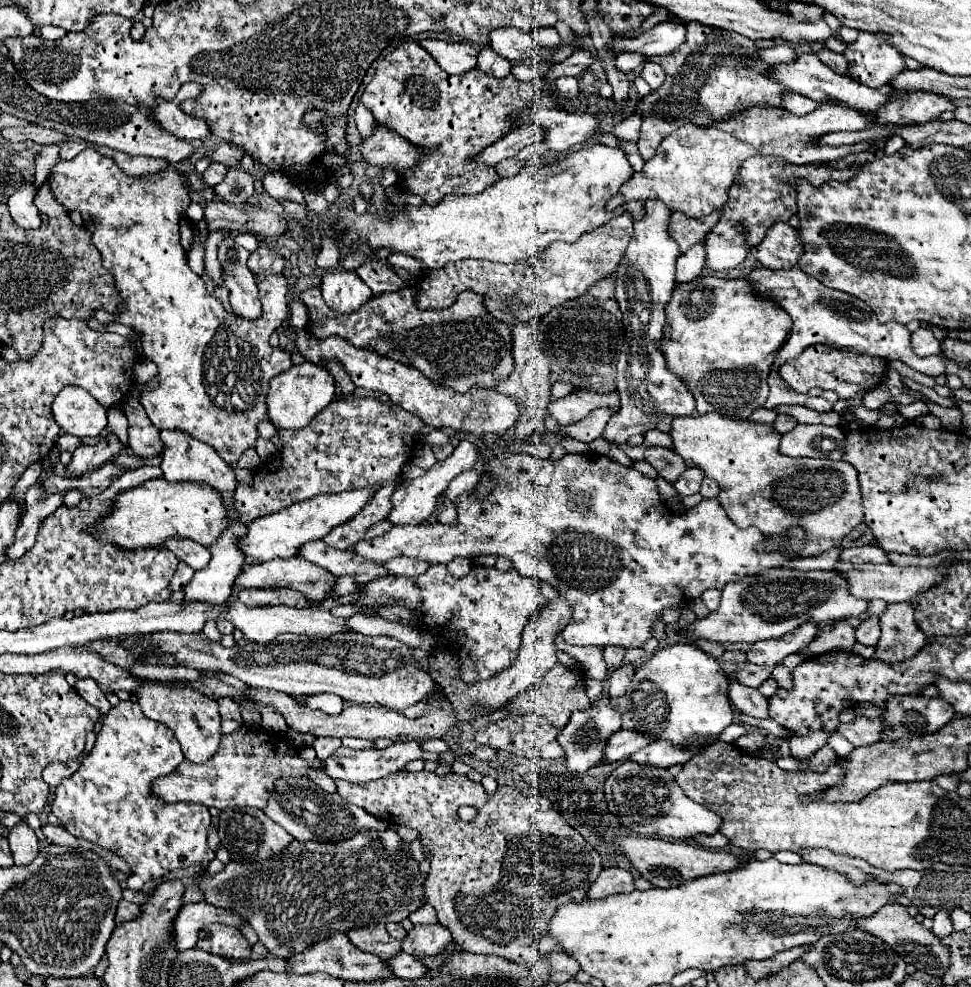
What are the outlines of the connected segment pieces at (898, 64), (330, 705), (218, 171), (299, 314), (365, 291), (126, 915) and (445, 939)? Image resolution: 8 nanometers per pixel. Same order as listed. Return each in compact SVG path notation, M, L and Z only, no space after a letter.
M859 33L857 41L847 47L845 57L851 65L849 77L871 89L889 85L893 77L907 69L905 55L893 47L887 33Z
M321 693L321 695L311 695L307 699L307 705L327 711L327 713L341 713L343 711L343 699L335 697L333 693Z
M211 163L207 167L207 171L203 171L203 181L209 185L209 187L215 187L219 181L223 181L227 169L225 165L219 165L219 163Z
M293 299L289 305L289 323L297 329L303 329L307 325L307 307L303 305L303 301Z
M347 269L327 271L321 279L321 291L325 303L339 313L353 313L373 297L365 281L355 271Z
M125 899L119 901L117 905L117 913L115 913L115 923L123 923L123 921L129 921L131 917L137 917L139 915L139 907L135 903L129 903Z
M429 923L429 925L415 925L401 941L401 947L409 955L429 957L429 955L437 955L449 941L451 941L451 933L445 925Z

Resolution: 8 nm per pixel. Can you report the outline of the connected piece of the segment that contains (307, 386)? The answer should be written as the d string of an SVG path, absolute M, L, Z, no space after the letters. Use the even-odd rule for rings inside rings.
M309 361L293 365L289 371L283 371L271 379L271 389L267 395L269 419L277 429L301 429L309 425L315 413L325 409L335 399L335 395L335 381L327 369Z

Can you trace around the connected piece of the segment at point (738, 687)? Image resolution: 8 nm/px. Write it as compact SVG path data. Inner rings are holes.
M729 681L729 689L727 689L727 697L729 701L745 715L751 717L759 717L759 719L767 719L767 699L751 687L745 687L737 681Z

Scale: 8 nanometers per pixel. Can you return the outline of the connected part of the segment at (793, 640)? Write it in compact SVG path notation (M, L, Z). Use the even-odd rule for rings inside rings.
M803 625L803 629L795 629L777 639L757 641L745 653L747 657L745 661L761 667L773 667L781 663L787 655L799 653L799 649L803 649L803 645L807 645L807 641L815 637L815 633L817 633L817 625Z

